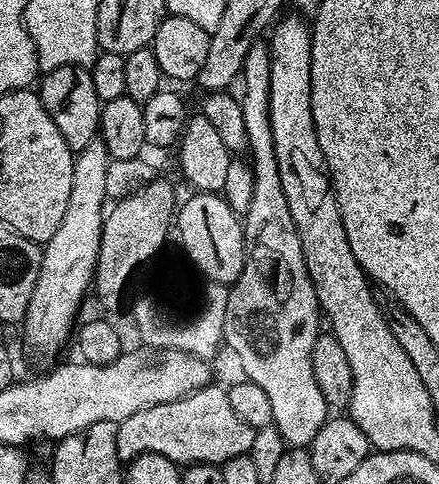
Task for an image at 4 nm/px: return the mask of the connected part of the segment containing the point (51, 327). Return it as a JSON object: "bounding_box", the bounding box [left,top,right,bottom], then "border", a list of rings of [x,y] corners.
{"bounding_box":[21,135,113,353],"border":[[[97,135],[80,153],[74,154],[74,159],[69,207],[65,207],[61,227],[57,227],[53,239],[42,246],[43,258],[41,271],[37,275],[37,287],[33,287],[33,295],[29,295],[27,315],[21,322],[23,337],[35,353],[55,353],[67,340],[72,340],[77,325],[75,316],[83,305],[83,296],[89,293],[95,279],[105,206],[108,204],[107,176],[111,173],[113,162],[105,143]]]}

